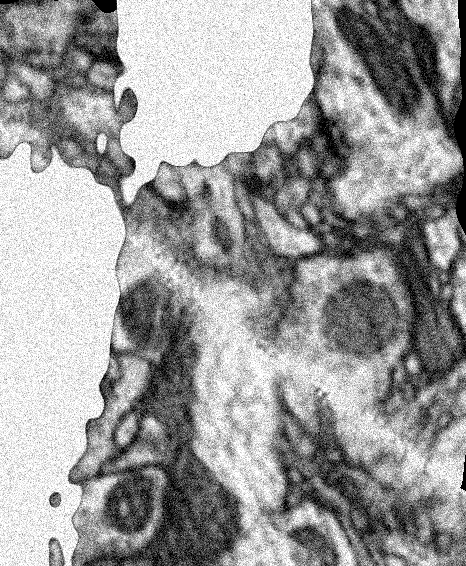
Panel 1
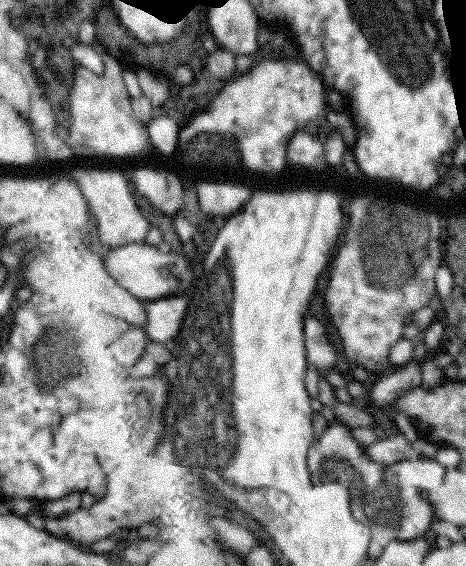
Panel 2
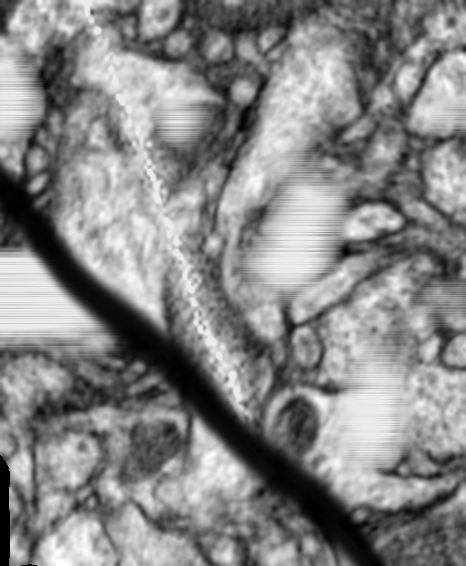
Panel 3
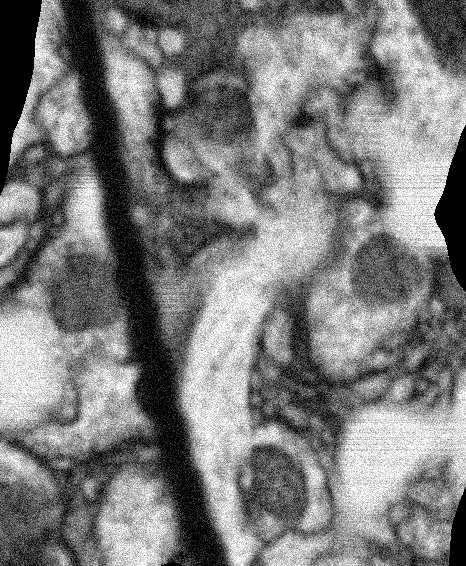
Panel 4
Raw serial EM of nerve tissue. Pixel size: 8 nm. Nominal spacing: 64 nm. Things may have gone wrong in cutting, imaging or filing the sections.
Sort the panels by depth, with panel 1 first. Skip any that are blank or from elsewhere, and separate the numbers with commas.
1, 4, 2, 3

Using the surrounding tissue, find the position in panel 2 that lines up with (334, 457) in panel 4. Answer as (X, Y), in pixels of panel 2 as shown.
(388, 449)

